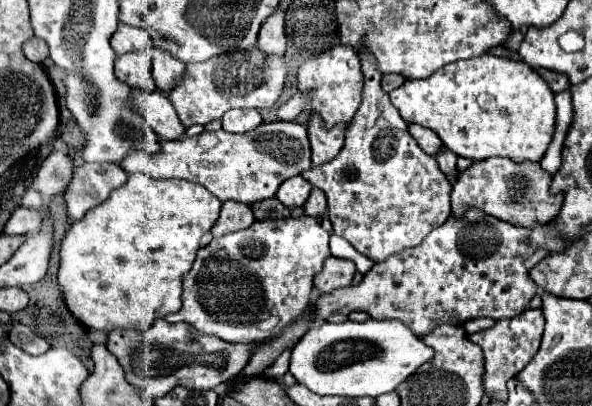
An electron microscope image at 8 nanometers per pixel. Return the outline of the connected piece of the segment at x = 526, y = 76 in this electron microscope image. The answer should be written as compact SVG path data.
M490 53L448 63L428 79L406 81L390 93L390 103L404 121L436 131L452 153L472 161L490 157L540 161L552 141L556 119L548 83L526 63Z

